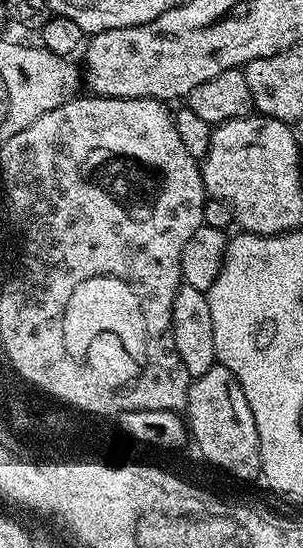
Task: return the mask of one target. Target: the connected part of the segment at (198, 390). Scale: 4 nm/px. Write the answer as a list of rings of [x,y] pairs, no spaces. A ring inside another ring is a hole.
[[[214,364],[203,376],[192,379],[189,383],[189,395],[184,408],[187,425],[192,441],[197,441],[197,450],[213,466],[226,470],[233,478],[241,482],[249,482],[261,478],[261,449],[259,448],[259,432],[255,428],[255,416],[251,416],[251,404],[247,404],[247,396],[243,396],[243,388],[239,388],[239,380],[220,364]]]

